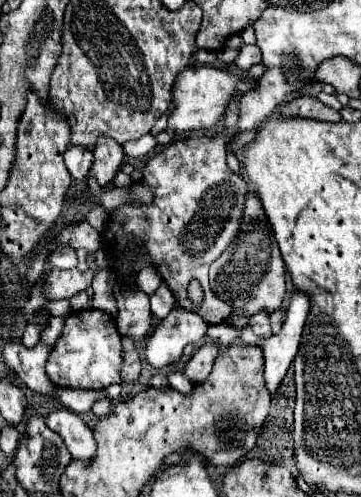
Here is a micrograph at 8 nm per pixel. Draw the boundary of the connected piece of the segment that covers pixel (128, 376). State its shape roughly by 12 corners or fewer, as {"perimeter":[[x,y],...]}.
{"perimeter":[[125,354],[121,364],[123,383],[139,378],[139,354]]}

